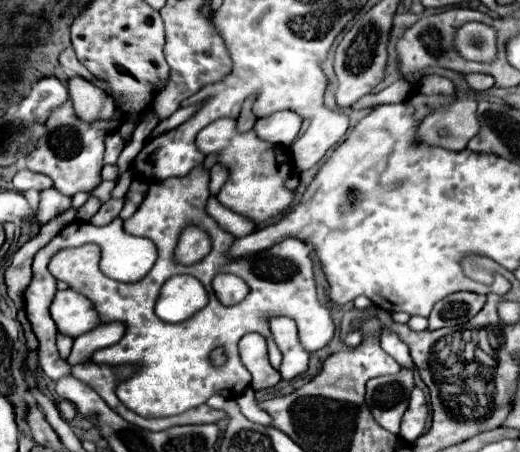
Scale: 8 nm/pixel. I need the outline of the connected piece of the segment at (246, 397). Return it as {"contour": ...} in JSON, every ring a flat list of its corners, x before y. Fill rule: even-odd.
{"contour":[[246,388,236,400,238,400,238,406,240,406,242,414,244,414,248,420,252,420,252,422,260,422,260,424,264,424,264,426,270,426,270,424,272,424,272,418,256,406,254,390,252,390,252,388]]}

